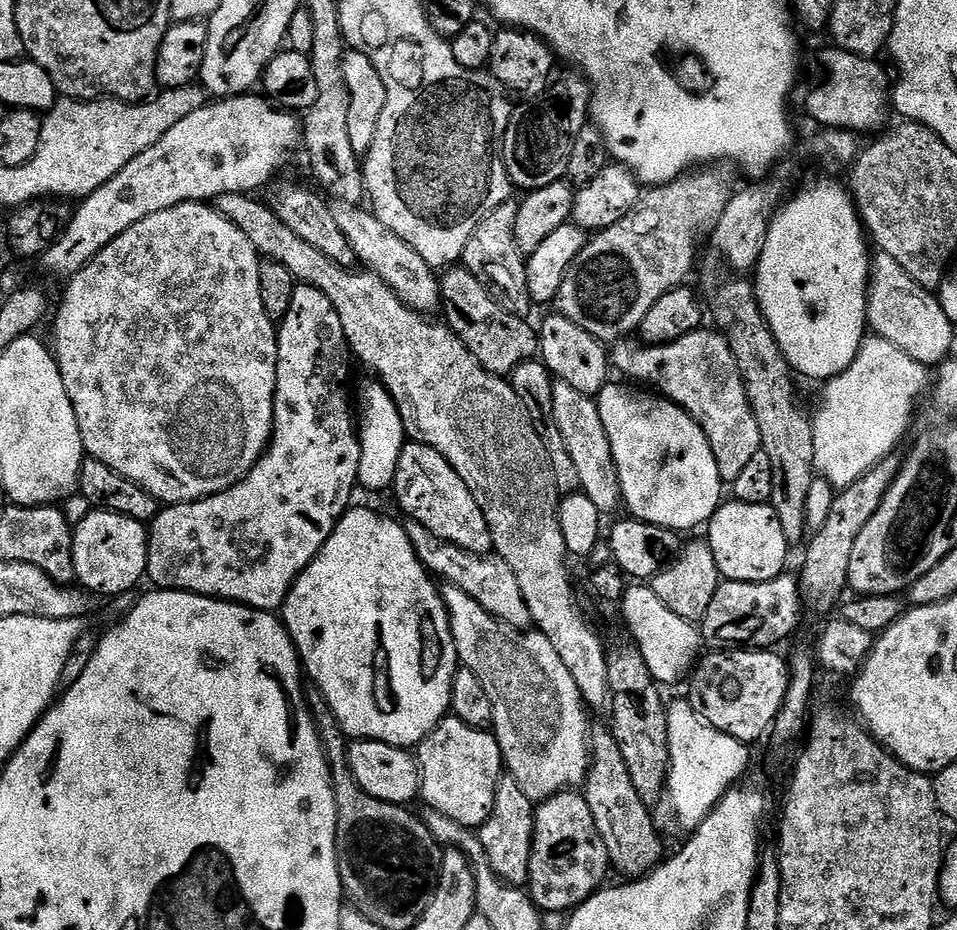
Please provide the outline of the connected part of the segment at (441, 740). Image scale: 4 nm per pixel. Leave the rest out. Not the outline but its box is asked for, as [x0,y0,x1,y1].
[418,715,505,829]

